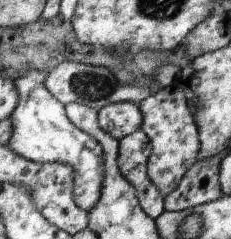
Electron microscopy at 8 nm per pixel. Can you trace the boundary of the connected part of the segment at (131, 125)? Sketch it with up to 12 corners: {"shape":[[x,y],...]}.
{"shape":[[106,105],[99,127],[118,140],[140,129],[139,105]]}

